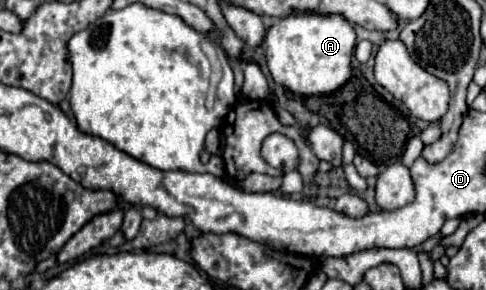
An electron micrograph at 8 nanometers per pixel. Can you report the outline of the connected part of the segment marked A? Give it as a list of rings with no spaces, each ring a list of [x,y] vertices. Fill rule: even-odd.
[[[287,16],[273,24],[265,34],[267,68],[273,80],[299,96],[329,96],[351,80],[351,56],[355,30],[341,16]]]

